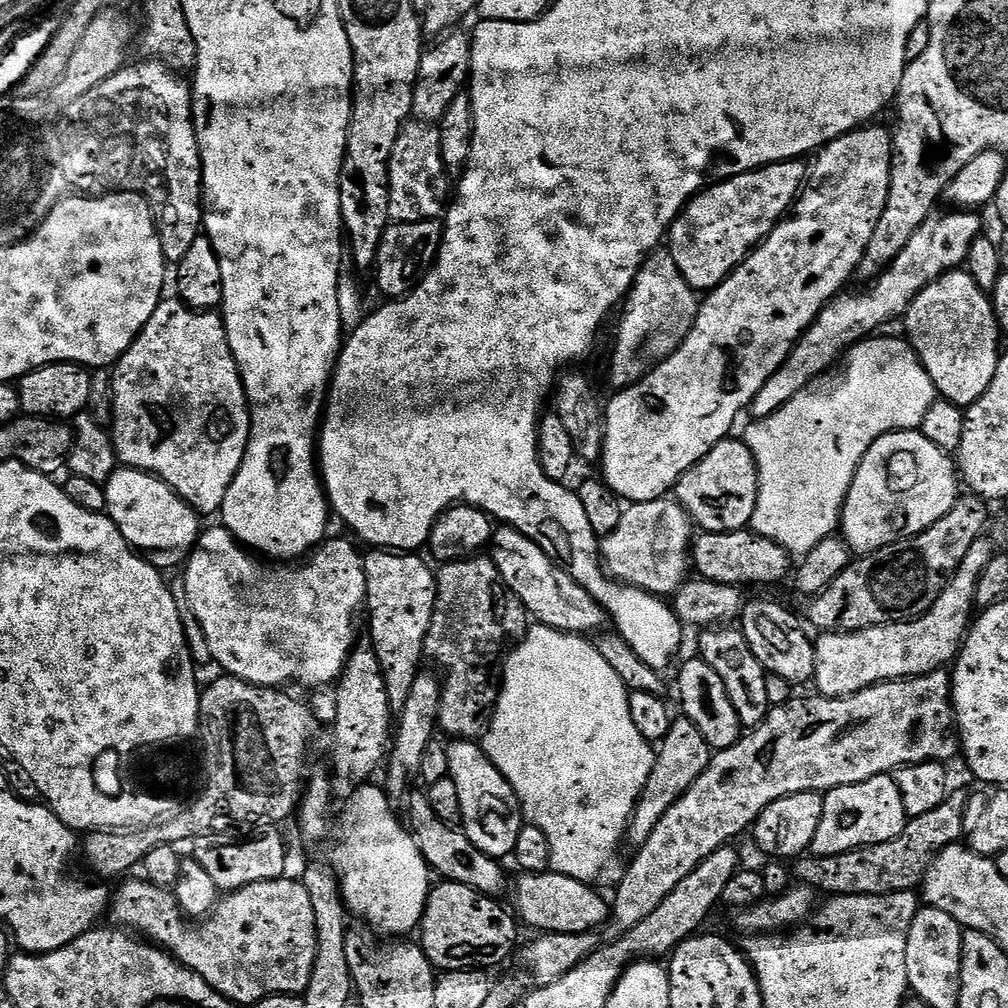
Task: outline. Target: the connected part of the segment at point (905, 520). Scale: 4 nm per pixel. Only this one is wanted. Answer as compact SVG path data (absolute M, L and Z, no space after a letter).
M918 430L890 432L866 452L841 510L839 531L853 553L877 552L926 531L956 505L958 468L953 457Z

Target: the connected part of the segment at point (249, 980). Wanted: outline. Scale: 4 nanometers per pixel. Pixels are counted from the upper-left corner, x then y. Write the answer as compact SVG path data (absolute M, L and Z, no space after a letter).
M147 878L125 879L125 884L110 896L110 914L112 912L113 920L111 923L151 942L157 948L164 949L173 960L192 972L197 972L213 990L231 1000L233 1005L255 1006L258 1001L265 1000L268 996L303 993L314 970L316 930L310 894L299 879L288 879L254 882L245 888L229 891L217 903L211 915L203 921L205 924L201 928L196 925L199 923L193 922L185 915L177 904L175 895L167 887L153 884Z

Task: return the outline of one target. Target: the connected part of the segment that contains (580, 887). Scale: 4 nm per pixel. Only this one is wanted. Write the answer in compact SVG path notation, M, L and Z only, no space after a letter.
M554 871L526 872L517 875L514 912L540 934L582 934L596 932L610 920L610 904L595 892L591 883L575 880Z

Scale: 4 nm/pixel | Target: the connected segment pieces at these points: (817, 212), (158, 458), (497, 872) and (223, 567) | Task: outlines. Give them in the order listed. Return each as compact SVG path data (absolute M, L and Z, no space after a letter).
M861 126L855 132L847 132L844 136L839 136L836 140L819 149L815 157L816 165L811 165L810 175L790 212L790 218L785 218L777 224L776 229L760 241L751 252L748 253L747 260L742 261L734 271L732 271L717 288L712 289L703 297L699 305L699 311L695 313L691 321L691 327L687 335L676 344L677 348L657 366L648 370L636 384L623 388L615 393L612 401L607 401L606 411L604 412L604 439L602 447L604 453L600 456L600 464L604 467L602 479L610 490L616 492L621 501L641 504L642 502L654 502L667 497L675 489L680 476L686 474L694 465L699 462L719 440L729 439L732 427L736 424L736 419L740 416L740 411L747 409L753 398L766 386L770 377L778 371L786 362L786 358L792 352L804 331L816 321L816 315L823 310L831 300L836 299L845 291L847 282L851 276L857 275L860 262L864 257L866 246L870 242L870 234L874 234L874 226L878 224L878 218L882 216L882 210L886 204L888 190L890 188L890 178L892 177L892 137L893 133L884 128L872 128L876 126Z
M178 298L161 299L160 304L154 310L150 322L138 334L138 338L132 343L124 355L116 361L112 372L112 424L110 423L110 435L112 445L116 451L117 461L123 467L137 468L140 472L149 472L151 476L157 476L162 482L166 482L176 493L184 499L185 504L190 505L201 517L216 516L224 504L226 490L230 490L230 482L238 474L242 466L242 458L246 454L248 435L252 429L252 414L248 407L248 395L244 392L244 380L240 376L240 367L236 365L234 354L230 350L228 332L224 329L224 318L219 311L197 312L188 307Z
M423 791L414 792L406 800L406 803L408 802L406 824L429 869L435 875L437 872L445 881L470 886L483 896L499 897L501 895L499 892L504 888L504 872L500 869L501 861L475 848L459 827L442 822L442 818L434 814L427 795Z
M223 526L217 528L205 527L201 531L200 539L195 548L192 549L186 560L184 572L184 596L183 599L190 606L194 618L202 626L204 637L208 643L208 649L215 663L220 663L225 673L236 676L239 680L245 680L256 684L259 688L279 689L288 686L293 680L296 684L309 684L312 688L320 688L323 684L335 685L343 674L344 666L354 648L356 638L356 619L361 619L366 608L368 595L366 594L366 570L364 569L364 556L348 540L332 540L328 538L323 541L303 562L265 562L257 558L249 549L245 548L240 541L235 540Z

